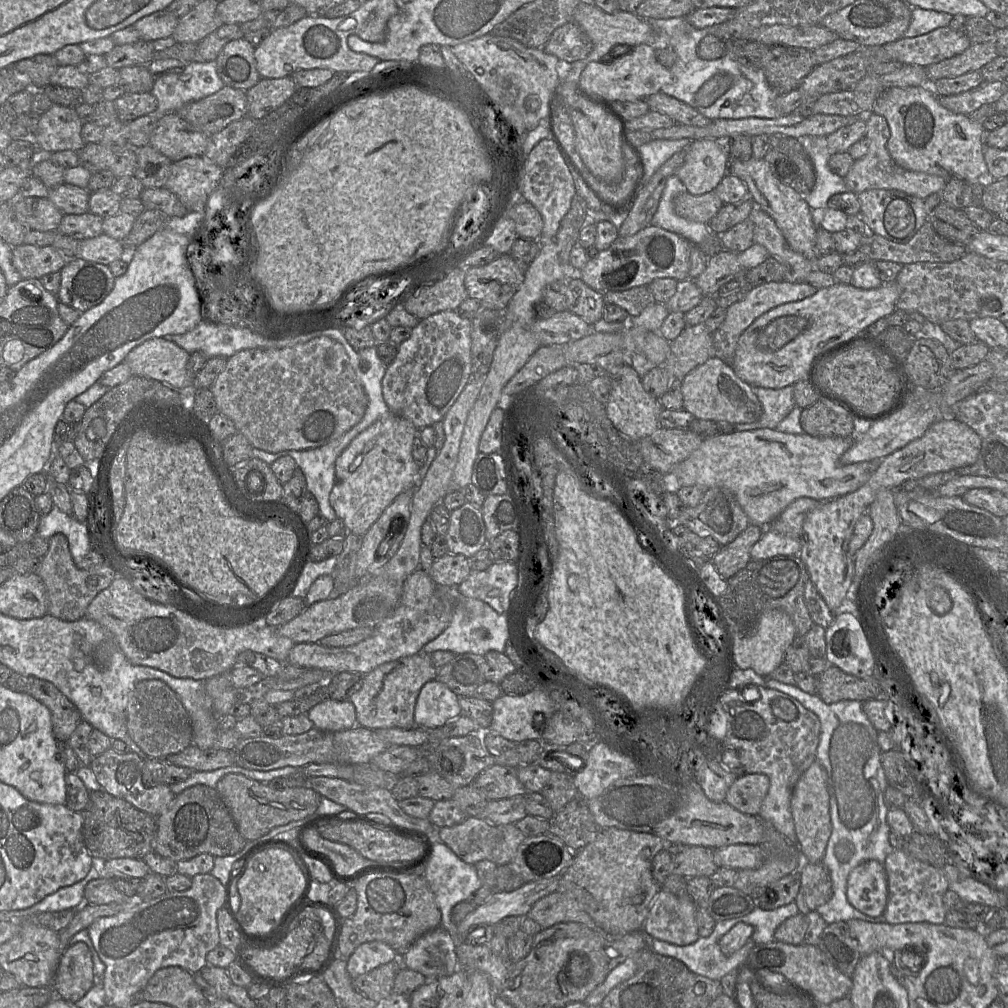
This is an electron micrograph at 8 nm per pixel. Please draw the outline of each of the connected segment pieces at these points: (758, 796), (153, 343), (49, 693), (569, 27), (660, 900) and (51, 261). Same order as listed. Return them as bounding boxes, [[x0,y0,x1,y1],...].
[[725,774,769,816],[124,337,193,391],[6,672,84,744],[543,20,592,63],[642,888,700,946],[12,244,68,279]]

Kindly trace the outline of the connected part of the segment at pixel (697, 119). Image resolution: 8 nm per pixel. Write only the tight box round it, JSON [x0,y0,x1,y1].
[645,92,712,127]

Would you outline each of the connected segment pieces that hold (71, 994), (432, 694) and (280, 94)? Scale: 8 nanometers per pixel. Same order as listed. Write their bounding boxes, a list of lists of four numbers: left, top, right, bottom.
[[53,944,97,1005],[414,679,460,728],[246,76,298,119]]

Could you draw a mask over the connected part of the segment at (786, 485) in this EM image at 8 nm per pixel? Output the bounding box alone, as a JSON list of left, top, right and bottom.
[649,428,880,528]

